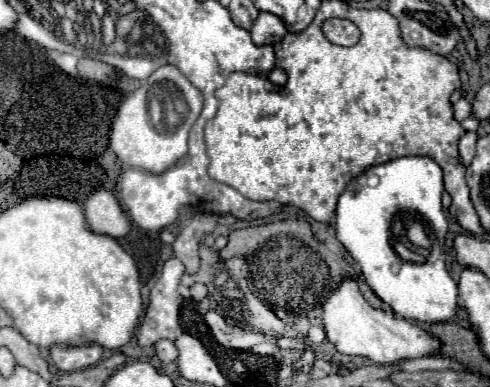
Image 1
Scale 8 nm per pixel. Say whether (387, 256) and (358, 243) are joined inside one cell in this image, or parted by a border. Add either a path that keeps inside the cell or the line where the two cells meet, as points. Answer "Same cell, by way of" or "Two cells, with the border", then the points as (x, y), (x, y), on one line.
Same cell, by way of (372, 250)

